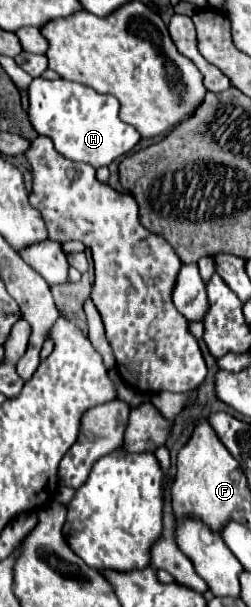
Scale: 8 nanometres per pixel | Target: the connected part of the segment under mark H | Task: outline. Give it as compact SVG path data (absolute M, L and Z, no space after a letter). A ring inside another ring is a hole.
M33 78L29 84L29 120L33 128L49 136L55 148L77 162L87 162L95 168L109 166L121 154L127 154L137 142L139 134L133 126L119 120L119 102L113 96L97 94L93 88L69 80Z

